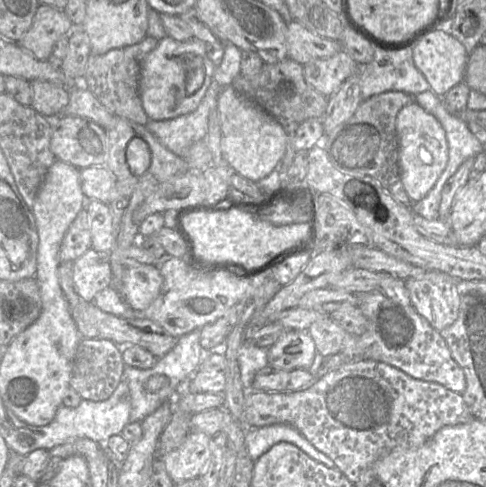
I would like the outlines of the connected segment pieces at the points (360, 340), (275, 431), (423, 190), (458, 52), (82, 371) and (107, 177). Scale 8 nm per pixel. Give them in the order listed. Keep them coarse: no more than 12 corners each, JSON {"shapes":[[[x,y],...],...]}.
{"shapes":[[[357,296],[367,329],[338,353],[460,394],[464,371],[412,305]],[[279,423],[248,428],[246,451],[254,461],[280,442],[334,467],[298,430]],[[414,101],[396,119],[398,165],[413,203],[448,163],[441,123]],[[447,30],[412,46],[438,97],[463,82],[466,48]],[[81,339],[69,387],[105,401],[124,379],[122,347]],[[106,166],[80,169],[87,200],[109,204],[117,180]]]}

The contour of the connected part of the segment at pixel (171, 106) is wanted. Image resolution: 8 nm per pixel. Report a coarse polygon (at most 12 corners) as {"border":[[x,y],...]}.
{"border":[[166,36],[141,63],[149,120],[193,112],[213,81],[207,43]]}

